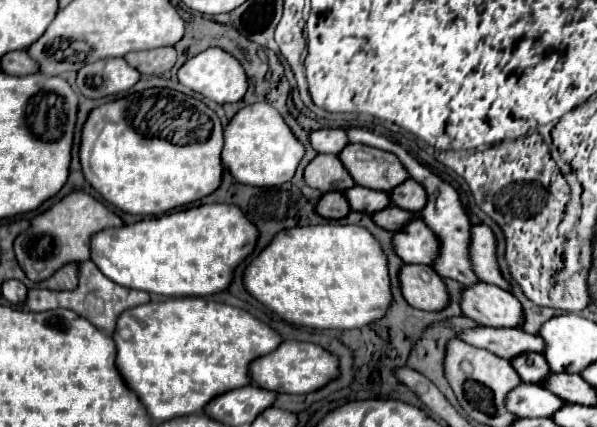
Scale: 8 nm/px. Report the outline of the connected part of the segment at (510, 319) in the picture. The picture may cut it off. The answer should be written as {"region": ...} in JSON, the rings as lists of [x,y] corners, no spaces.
{"region":[[[478,282],[462,290],[460,310],[482,326],[516,328],[522,324],[520,302],[508,290],[486,282]]]}

